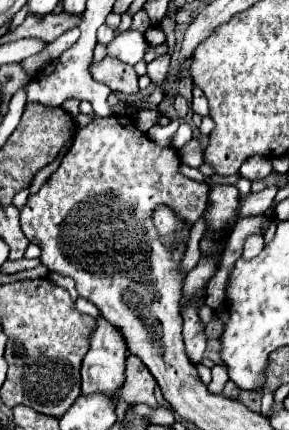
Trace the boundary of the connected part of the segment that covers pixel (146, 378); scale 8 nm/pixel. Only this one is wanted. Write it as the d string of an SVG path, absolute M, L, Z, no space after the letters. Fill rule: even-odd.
M128 355L126 381L120 389L120 401L128 405L146 403L152 409L156 409L158 401L154 397L154 387L156 387L156 379L152 377L152 373L148 373L148 369L144 369L144 363L140 361L140 357Z

